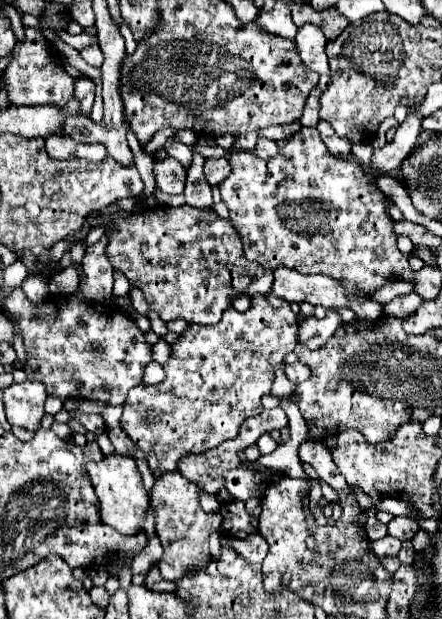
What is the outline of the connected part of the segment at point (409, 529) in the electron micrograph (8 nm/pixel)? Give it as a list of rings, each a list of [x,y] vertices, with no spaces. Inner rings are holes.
[[[397,516],[397,518],[393,518],[387,524],[387,528],[389,528],[389,534],[391,536],[395,536],[395,538],[399,538],[399,540],[405,542],[405,540],[411,540],[413,538],[413,534],[419,530],[419,524],[413,518]]]

